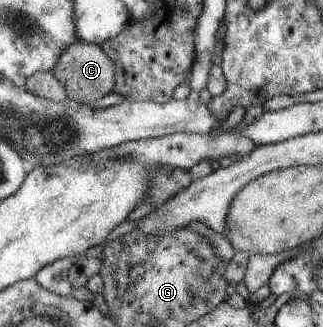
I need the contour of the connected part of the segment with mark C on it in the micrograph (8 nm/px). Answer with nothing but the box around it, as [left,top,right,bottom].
[53,38,115,105]

